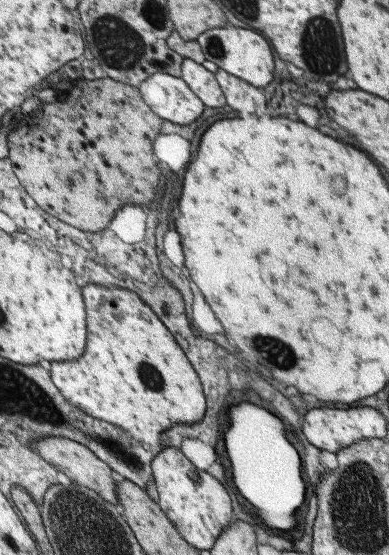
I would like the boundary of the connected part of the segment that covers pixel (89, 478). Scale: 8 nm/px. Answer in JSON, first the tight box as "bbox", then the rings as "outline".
{"bbox":[36,437,120,504],"outline":[[[49,437],[41,438],[39,442],[36,442],[36,448],[41,457],[57,466],[57,469],[67,475],[71,482],[95,490],[97,494],[113,504],[120,504],[114,470],[107,462],[97,457],[88,446],[65,437]]]}

